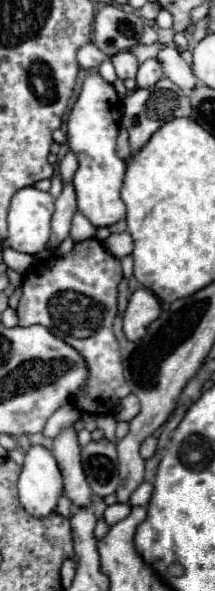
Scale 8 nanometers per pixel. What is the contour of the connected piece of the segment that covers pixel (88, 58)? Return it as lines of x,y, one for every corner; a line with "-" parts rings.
88,43
88,45
84,45
84,47
78,49
78,63
80,63
80,67
84,67
84,69
94,69
94,67
98,67
104,59
108,59
108,55
100,53
100,49
96,49
94,43

